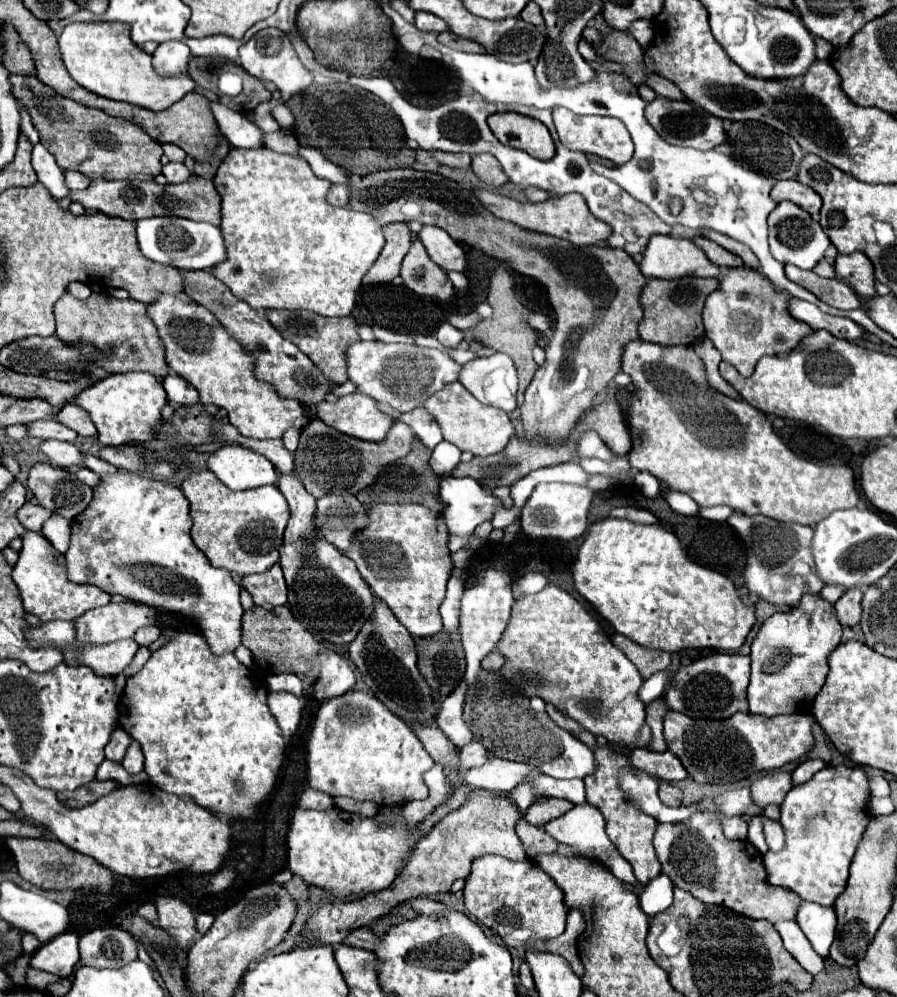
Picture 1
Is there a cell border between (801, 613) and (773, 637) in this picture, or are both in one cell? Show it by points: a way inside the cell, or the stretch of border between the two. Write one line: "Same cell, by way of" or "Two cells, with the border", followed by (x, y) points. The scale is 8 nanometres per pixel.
Same cell, by way of (800, 632), (784, 638)

